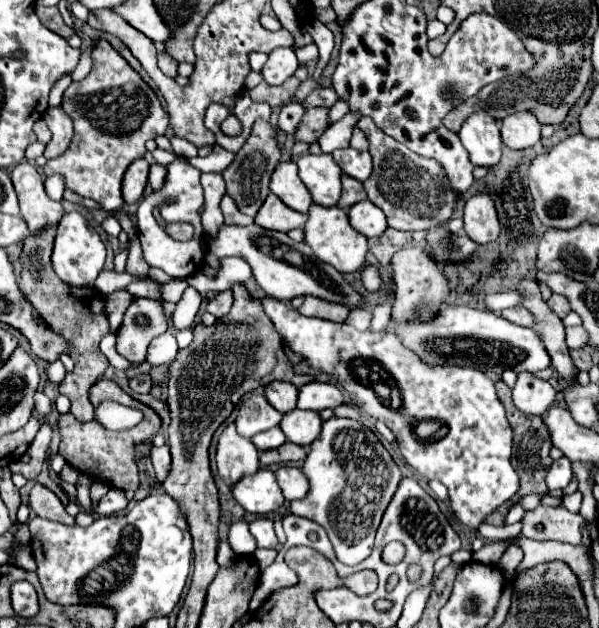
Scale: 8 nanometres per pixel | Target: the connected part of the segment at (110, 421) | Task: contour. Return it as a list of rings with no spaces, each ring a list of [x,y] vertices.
[[[104,401],[102,405],[96,407],[94,419],[98,423],[102,423],[106,429],[120,431],[120,429],[128,429],[128,427],[134,427],[136,423],[140,423],[142,413],[136,409],[124,407],[116,401]]]

